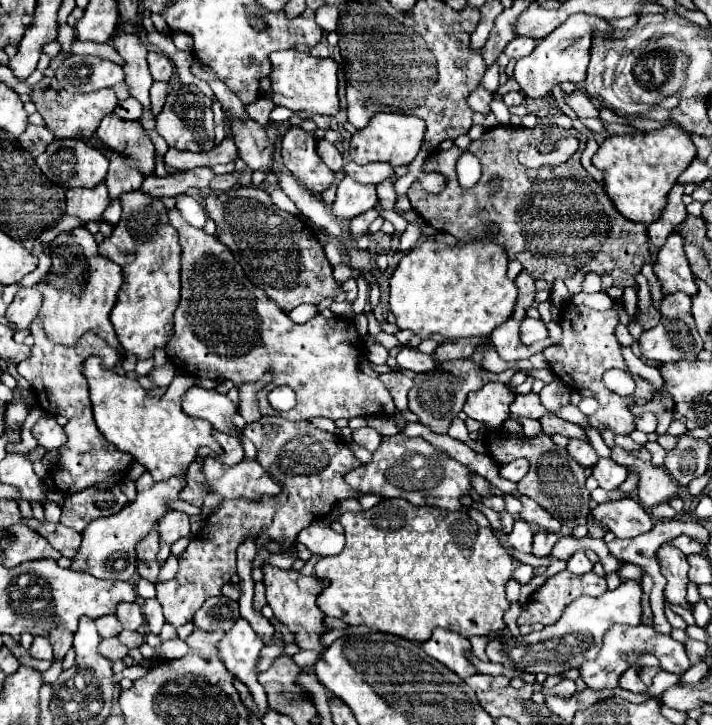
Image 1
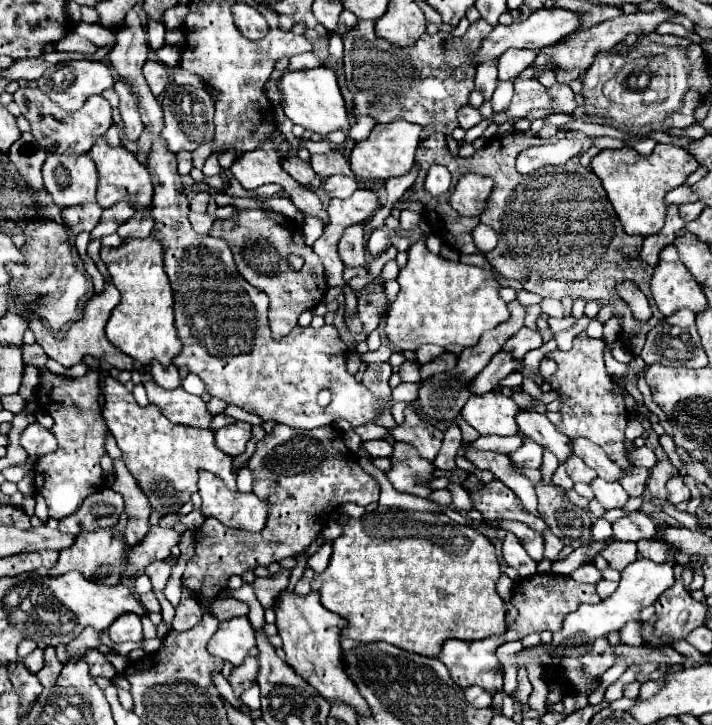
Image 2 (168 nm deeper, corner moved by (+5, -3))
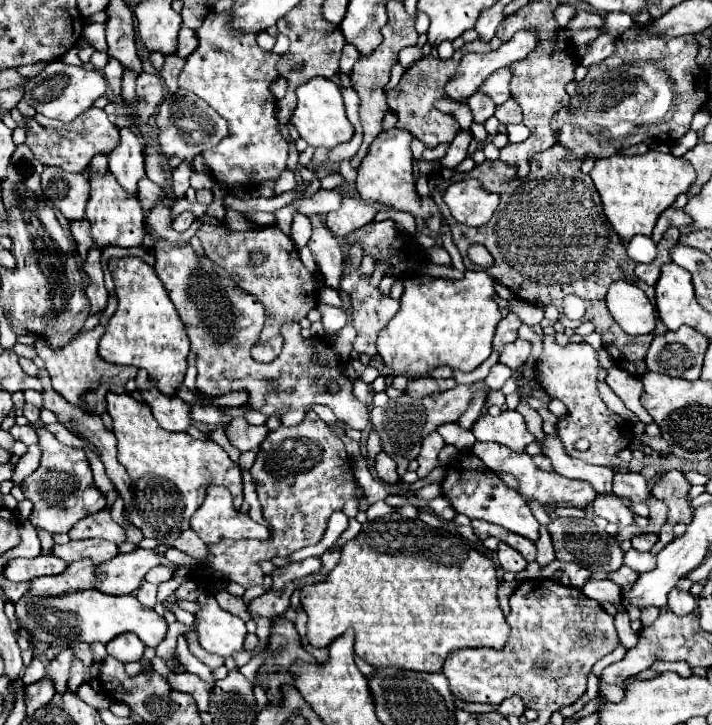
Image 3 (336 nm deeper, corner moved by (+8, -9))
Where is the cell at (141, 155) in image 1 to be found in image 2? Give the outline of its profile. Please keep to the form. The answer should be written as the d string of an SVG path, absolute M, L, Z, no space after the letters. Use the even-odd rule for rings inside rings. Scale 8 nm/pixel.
M100 137L100 139L92 145L92 149L90 149L88 155L92 157L92 161L94 161L96 167L98 167L98 177L100 177L100 181L98 181L98 199L96 199L96 201L98 201L102 207L110 207L110 205L114 205L116 201L126 199L126 197L130 197L132 201L136 201L136 203L138 203L138 209L150 207L150 203L152 203L152 191L154 191L154 189L152 189L152 177L150 177L148 167L146 167L144 163L140 163L134 153L126 151L124 147L110 147L110 145L108 145L108 139L106 139L106 137Z

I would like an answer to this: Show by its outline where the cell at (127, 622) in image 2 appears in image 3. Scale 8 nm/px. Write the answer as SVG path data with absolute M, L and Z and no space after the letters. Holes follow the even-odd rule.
M119 635L111 643L107 643L107 653L119 659L121 663L131 663L131 661L141 661L143 657L143 643L135 639L135 635Z

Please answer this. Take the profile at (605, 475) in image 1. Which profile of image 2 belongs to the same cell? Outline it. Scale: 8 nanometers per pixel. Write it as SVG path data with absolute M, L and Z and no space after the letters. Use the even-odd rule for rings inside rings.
M596 477L590 483L596 499L602 503L604 509L616 509L616 507L624 507L624 503L628 501L628 493L620 487L618 481L604 481L600 477Z

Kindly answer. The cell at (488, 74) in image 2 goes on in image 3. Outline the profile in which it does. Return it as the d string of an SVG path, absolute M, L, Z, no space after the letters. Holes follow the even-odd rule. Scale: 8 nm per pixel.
M477 91L477 93L471 97L471 101L467 101L467 105L469 105L471 113L473 113L475 123L481 123L481 125L483 125L483 123L493 115L493 111L495 111L495 105L491 103L491 99L487 99L487 95L483 95L481 91Z

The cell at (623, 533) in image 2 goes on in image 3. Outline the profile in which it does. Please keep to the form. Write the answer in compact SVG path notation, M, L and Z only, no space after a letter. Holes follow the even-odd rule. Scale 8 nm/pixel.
M653 533L635 535L635 537L631 539L631 543L633 543L633 547L635 547L637 551L649 551L657 541L659 541L659 537L657 537L657 535L653 535Z

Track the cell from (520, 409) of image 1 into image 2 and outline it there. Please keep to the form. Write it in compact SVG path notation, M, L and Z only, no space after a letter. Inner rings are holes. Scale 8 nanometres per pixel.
M520 411L516 415L516 423L524 435L528 435L538 445L548 447L558 457L558 461L566 461L566 457L572 455L570 447L568 447L568 437L558 433L546 415Z

